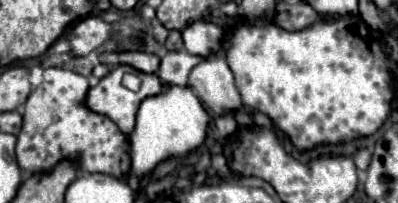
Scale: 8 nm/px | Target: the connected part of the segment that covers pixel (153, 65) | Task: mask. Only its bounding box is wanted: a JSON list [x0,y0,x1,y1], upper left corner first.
[100,51,160,73]

